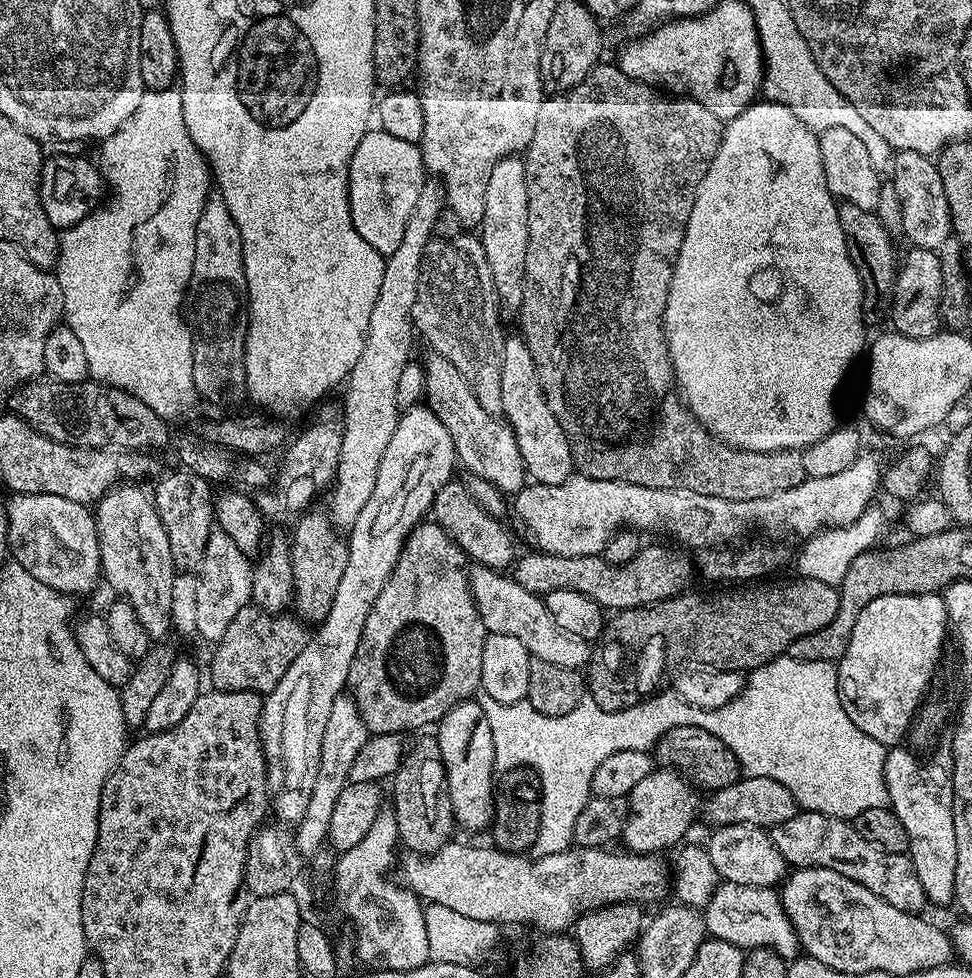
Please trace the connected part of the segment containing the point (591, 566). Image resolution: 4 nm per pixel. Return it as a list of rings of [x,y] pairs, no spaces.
[[[660,544],[641,547],[640,553],[625,564],[612,564],[603,555],[552,556],[548,552],[532,550],[529,556],[523,556],[515,561],[514,578],[526,590],[541,598],[559,588],[578,590],[578,594],[594,598],[594,602],[598,602],[605,610],[641,608],[679,596],[691,585],[688,583],[692,580],[692,572],[694,576],[693,561],[691,564],[682,553],[671,552]]]

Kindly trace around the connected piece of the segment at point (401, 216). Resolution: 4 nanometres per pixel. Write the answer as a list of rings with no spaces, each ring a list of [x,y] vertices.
[[[370,130],[358,142],[354,150],[354,158],[348,163],[348,201],[350,202],[350,218],[354,222],[354,230],[378,250],[378,254],[387,258],[398,250],[406,230],[406,222],[410,222],[410,213],[422,194],[422,186],[426,183],[426,173],[422,154],[417,145],[402,142],[402,138],[394,138],[394,134],[386,134],[383,130]]]

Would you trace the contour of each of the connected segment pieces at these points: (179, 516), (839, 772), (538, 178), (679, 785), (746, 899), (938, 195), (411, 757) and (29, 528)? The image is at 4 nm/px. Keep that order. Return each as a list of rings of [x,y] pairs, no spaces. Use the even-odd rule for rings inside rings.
[[[187,470],[175,471],[157,479],[159,482],[155,490],[152,490],[153,503],[162,518],[167,537],[170,538],[171,556],[177,571],[182,574],[190,571],[193,573],[216,524],[215,495],[211,481]]]
[[[783,654],[775,660],[766,662],[760,668],[749,671],[744,681],[744,688],[739,694],[730,702],[726,702],[726,706],[718,706],[717,708],[699,708],[693,704],[687,704],[681,696],[677,696],[675,691],[672,690],[668,690],[668,692],[664,692],[665,690],[657,691],[647,698],[641,698],[636,704],[631,704],[628,708],[619,710],[603,708],[598,706],[595,700],[585,698],[580,701],[580,705],[577,708],[570,710],[570,714],[565,716],[544,716],[538,710],[534,710],[534,706],[530,706],[527,699],[519,700],[516,704],[503,704],[502,702],[494,702],[494,698],[481,695],[478,703],[482,706],[482,710],[490,722],[490,734],[494,734],[494,758],[496,759],[497,769],[500,772],[509,772],[511,768],[533,768],[537,778],[540,779],[540,794],[542,797],[538,804],[540,810],[540,834],[536,837],[534,852],[536,856],[545,856],[546,854],[562,854],[568,848],[573,847],[574,822],[578,822],[578,814],[582,814],[582,810],[593,797],[592,779],[594,778],[594,770],[598,770],[599,764],[605,758],[610,758],[610,754],[618,754],[618,750],[642,750],[643,752],[648,752],[655,749],[656,743],[669,730],[678,726],[698,726],[702,730],[714,734],[714,738],[720,739],[721,742],[726,742],[726,746],[730,746],[730,750],[734,754],[734,758],[738,758],[740,770],[744,776],[774,778],[774,782],[782,782],[782,786],[786,786],[786,790],[790,790],[790,794],[794,794],[797,805],[803,811],[817,812],[827,816],[836,816],[840,820],[851,821],[858,814],[862,814],[862,810],[885,807],[888,804],[888,790],[884,781],[884,763],[888,758],[888,753],[885,745],[874,742],[874,738],[862,734],[862,730],[858,730],[858,726],[854,726],[854,722],[850,722],[850,714],[846,714],[846,710],[840,701],[840,687],[838,686],[836,669],[837,665],[830,661],[796,661],[787,654]]]
[[[601,62],[595,68],[590,70],[590,74],[582,82],[578,82],[578,86],[574,86],[569,92],[549,95],[542,102],[542,110],[538,110],[538,126],[534,126],[534,138],[529,142],[526,151],[523,153],[522,159],[526,166],[526,186],[528,187],[528,229],[530,230],[530,238],[526,246],[526,278],[524,279],[524,293],[522,294],[522,302],[520,303],[520,311],[518,319],[520,319],[519,331],[522,333],[526,346],[530,346],[530,358],[534,358],[534,366],[538,370],[538,378],[542,382],[542,390],[546,394],[546,402],[550,406],[550,410],[554,410],[554,418],[558,418],[558,422],[562,426],[562,430],[566,434],[566,438],[570,442],[570,450],[572,451],[573,465],[583,475],[590,478],[598,478],[599,480],[621,480],[622,482],[634,482],[638,486],[654,486],[655,488],[681,488],[682,490],[694,490],[698,494],[710,494],[714,498],[726,498],[727,500],[753,500],[754,498],[766,498],[767,496],[777,496],[779,492],[790,490],[794,486],[798,486],[802,481],[809,479],[806,474],[806,466],[802,466],[802,451],[787,448],[786,450],[774,450],[773,452],[751,452],[750,450],[742,450],[734,448],[724,440],[719,440],[715,434],[706,426],[702,426],[698,422],[698,418],[692,409],[684,403],[683,395],[678,391],[676,383],[676,371],[672,369],[672,359],[668,353],[668,334],[666,331],[666,321],[664,319],[664,311],[666,310],[666,298],[670,290],[670,282],[672,275],[676,269],[678,262],[678,254],[682,250],[682,242],[684,241],[684,231],[688,225],[690,218],[690,210],[694,210],[694,202],[698,194],[698,186],[702,186],[702,178],[706,174],[709,162],[718,154],[718,146],[724,137],[725,121],[719,120],[714,114],[710,114],[710,110],[706,110],[706,106],[702,106],[702,102],[694,102],[687,96],[673,96],[665,94],[663,91],[657,90],[650,84],[644,84],[640,80],[630,78],[626,74],[622,74],[622,70],[615,63],[607,64]]]
[[[654,770],[646,774],[626,798],[628,821],[622,837],[622,844],[628,847],[625,849],[632,854],[660,854],[663,848],[675,849],[684,840],[692,819],[698,816],[702,800],[696,795],[697,789],[678,772]]]
[[[721,882],[710,902],[703,905],[702,915],[709,937],[725,940],[739,948],[769,948],[785,958],[795,957],[801,951],[796,928],[781,906],[780,893],[775,887],[759,888]]]
[[[914,150],[897,151],[890,165],[890,181],[898,190],[899,201],[902,202],[903,239],[914,248],[925,248],[936,252],[946,240],[953,235],[950,202],[946,202],[946,190],[942,186],[942,174],[939,163],[933,157],[923,156]]]
[[[422,737],[413,747],[405,751],[403,762],[392,777],[392,811],[398,823],[400,844],[410,852],[432,855],[442,845],[451,841],[455,816],[449,800],[445,768],[441,761],[441,751],[435,737]]]
[[[21,492],[11,497],[13,500],[6,504],[8,509],[8,551],[11,559],[17,560],[30,574],[34,574],[36,580],[43,584],[51,584],[54,590],[69,594],[74,598],[84,596],[96,588],[96,583],[101,583],[102,573],[100,571],[100,536],[96,532],[96,517],[93,509],[87,504],[70,502],[70,498],[58,498],[58,494],[26,494]]]

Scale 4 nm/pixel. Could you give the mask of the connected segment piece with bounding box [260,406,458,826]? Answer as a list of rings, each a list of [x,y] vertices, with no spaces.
[[[427,406],[403,409],[400,421],[394,426],[394,434],[390,434],[386,454],[382,454],[382,466],[378,466],[378,482],[374,482],[374,494],[370,494],[370,502],[366,502],[362,514],[358,514],[358,522],[354,522],[347,533],[346,570],[334,594],[330,614],[326,614],[324,621],[317,627],[320,629],[317,632],[315,629],[309,635],[302,654],[298,654],[298,658],[290,662],[290,670],[282,674],[282,682],[278,682],[278,686],[274,686],[274,690],[263,697],[260,741],[266,762],[270,812],[277,821],[285,825],[299,824],[302,814],[306,814],[306,806],[310,806],[310,794],[318,779],[318,762],[322,754],[322,730],[326,730],[334,698],[345,691],[354,654],[358,654],[358,642],[362,642],[362,626],[366,626],[366,618],[370,618],[370,610],[378,594],[382,594],[382,586],[386,586],[388,575],[394,570],[409,534],[431,513],[438,490],[442,490],[442,486],[453,479],[452,471],[455,468],[458,468],[456,447],[450,438],[450,430],[442,426],[440,415]]]

